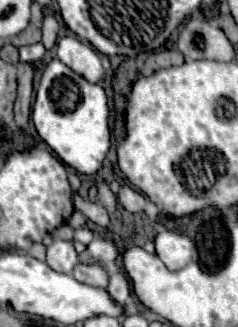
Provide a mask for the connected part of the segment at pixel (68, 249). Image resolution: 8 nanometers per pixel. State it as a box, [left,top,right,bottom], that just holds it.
[47,240,77,274]

